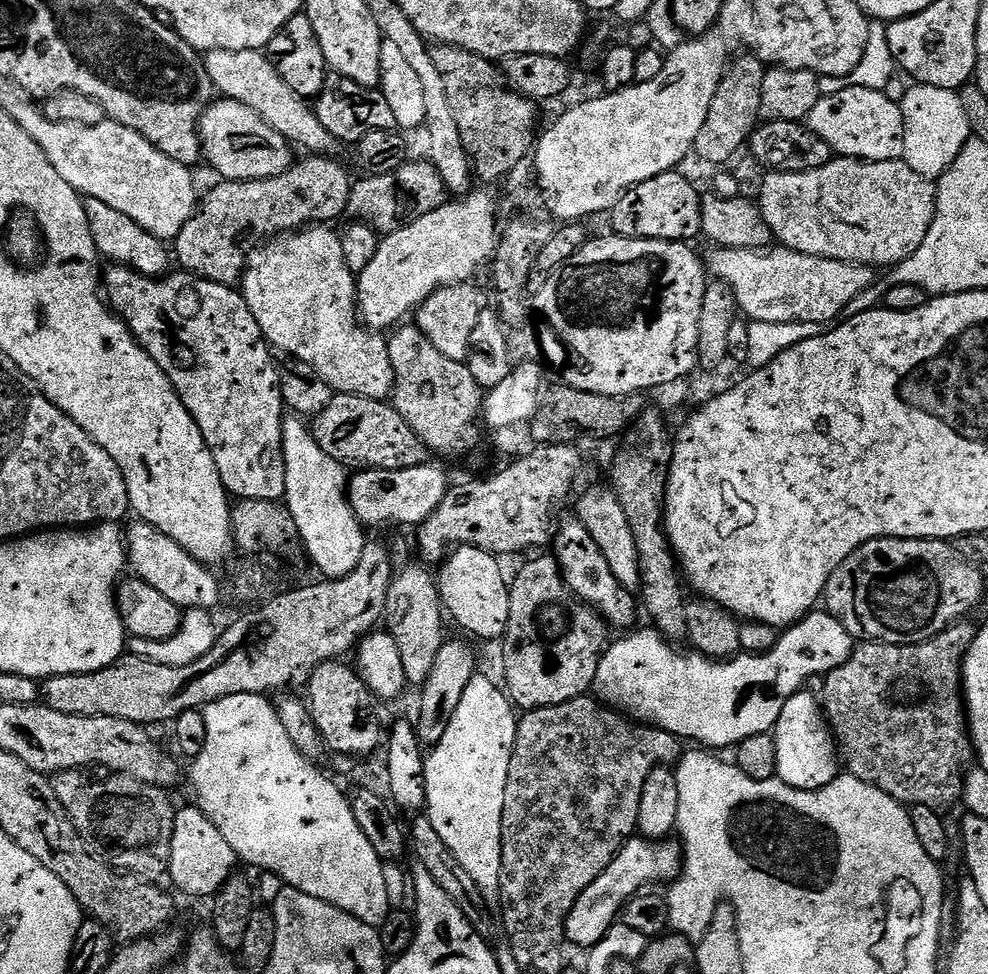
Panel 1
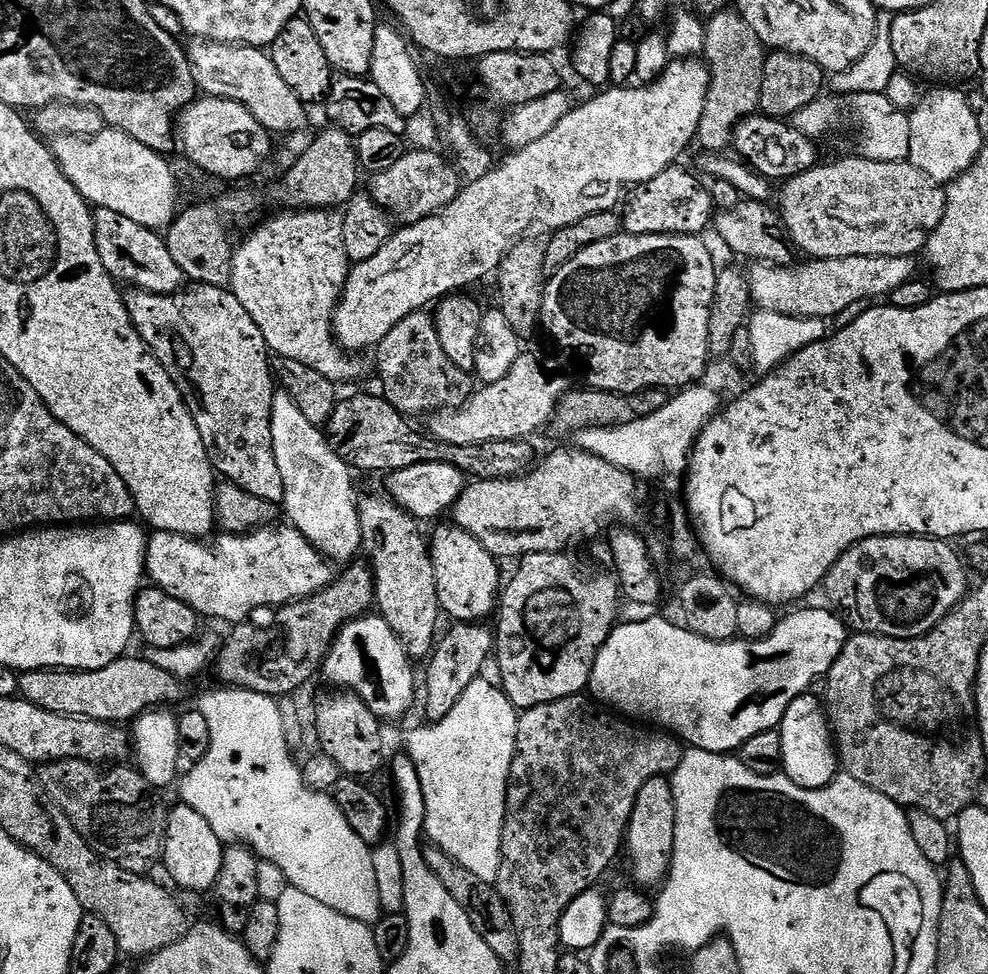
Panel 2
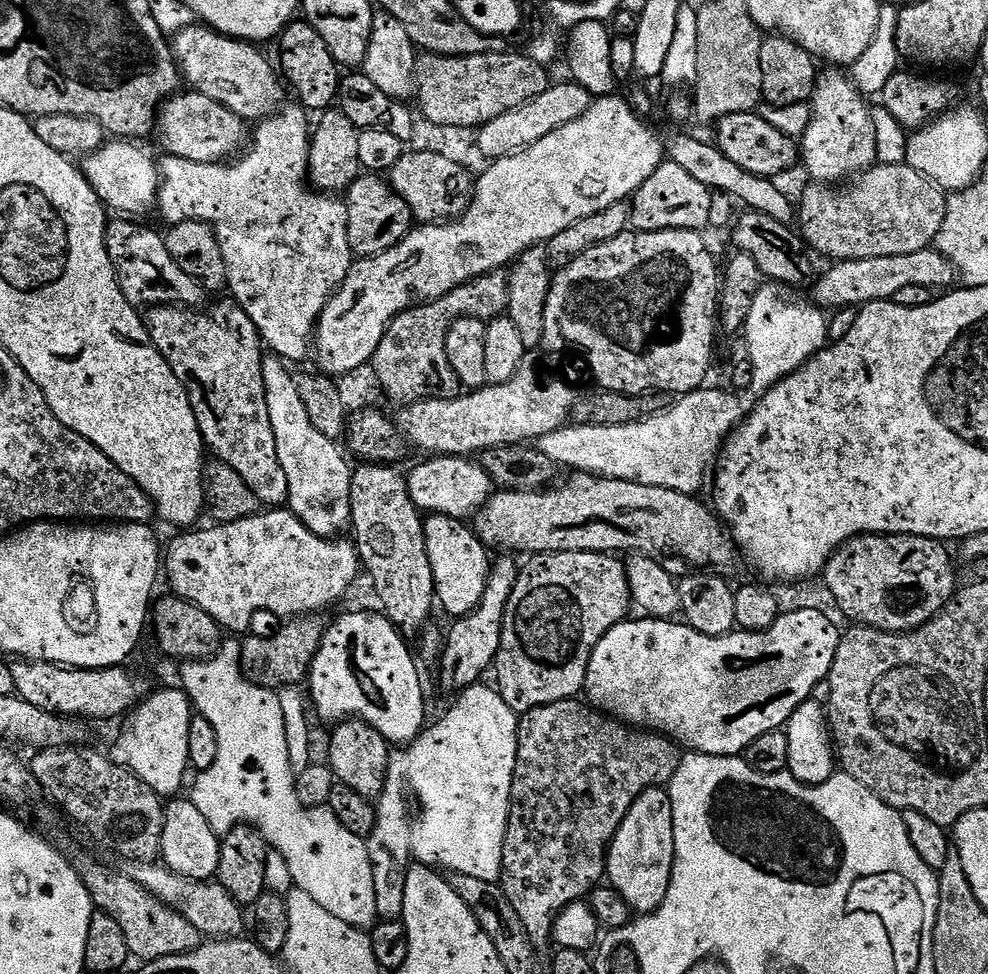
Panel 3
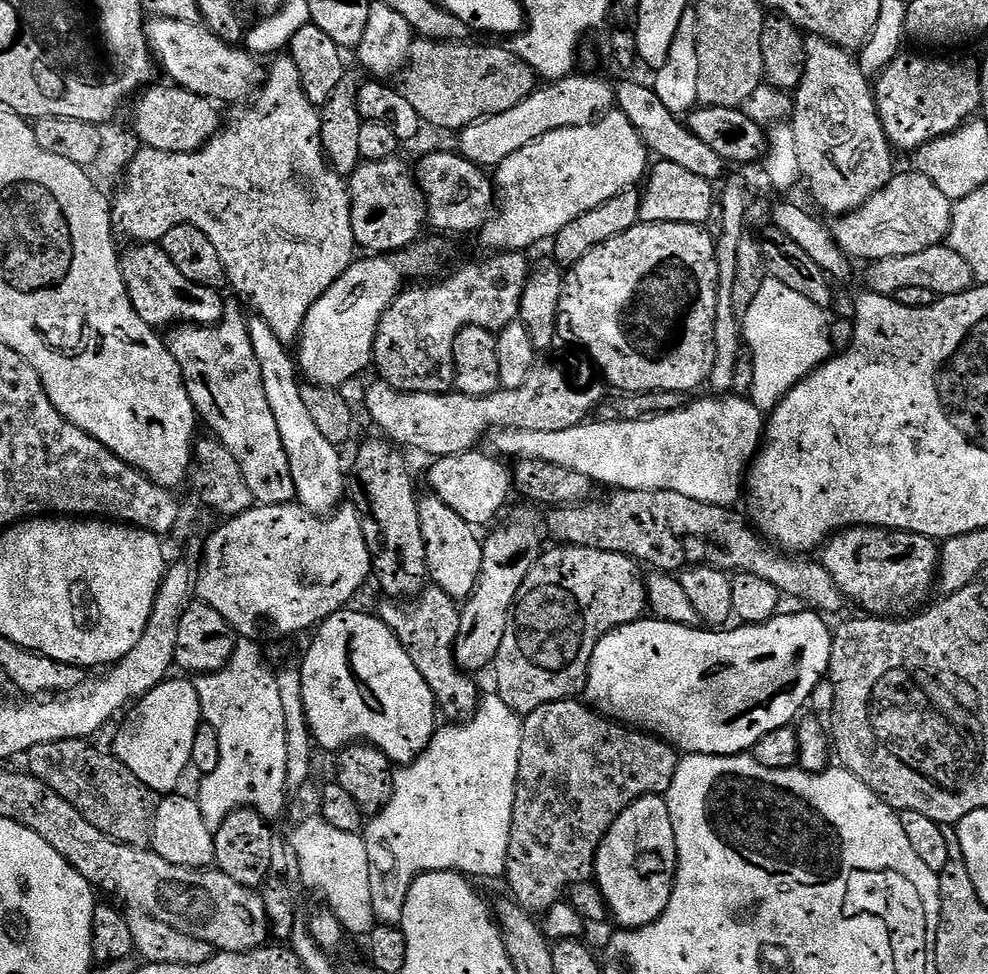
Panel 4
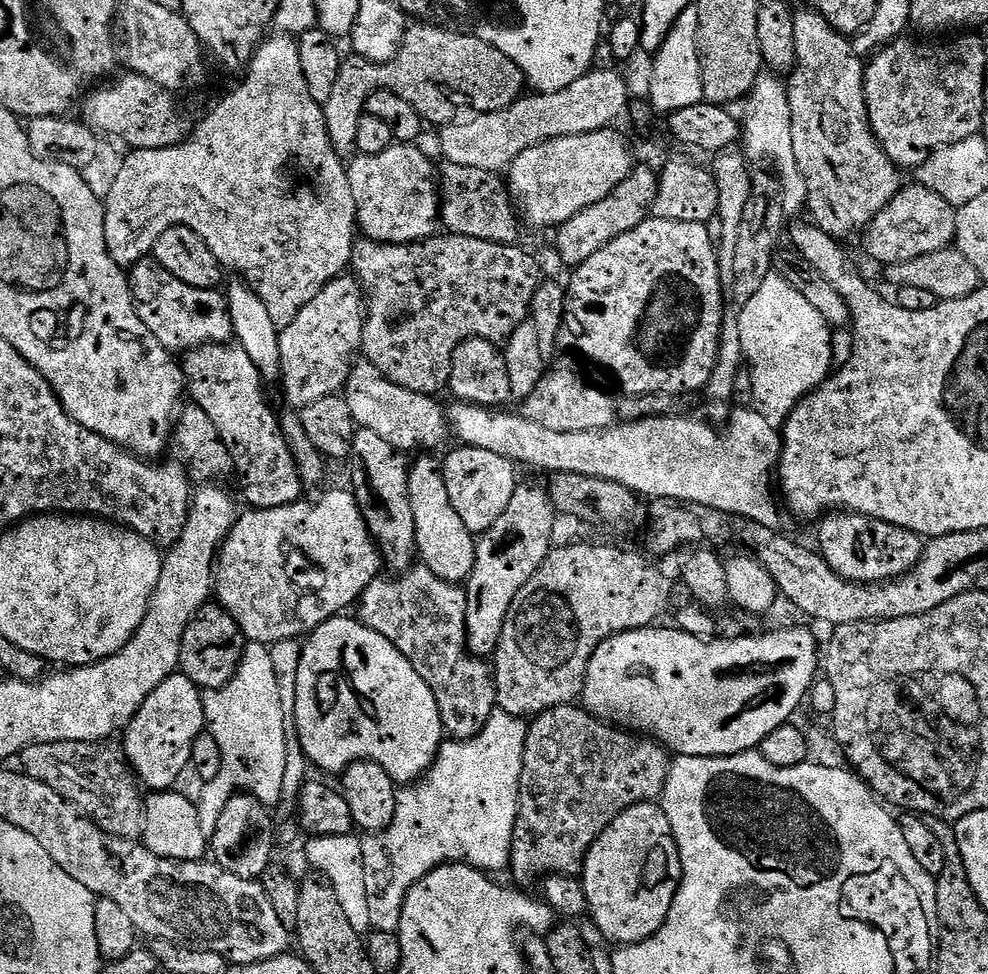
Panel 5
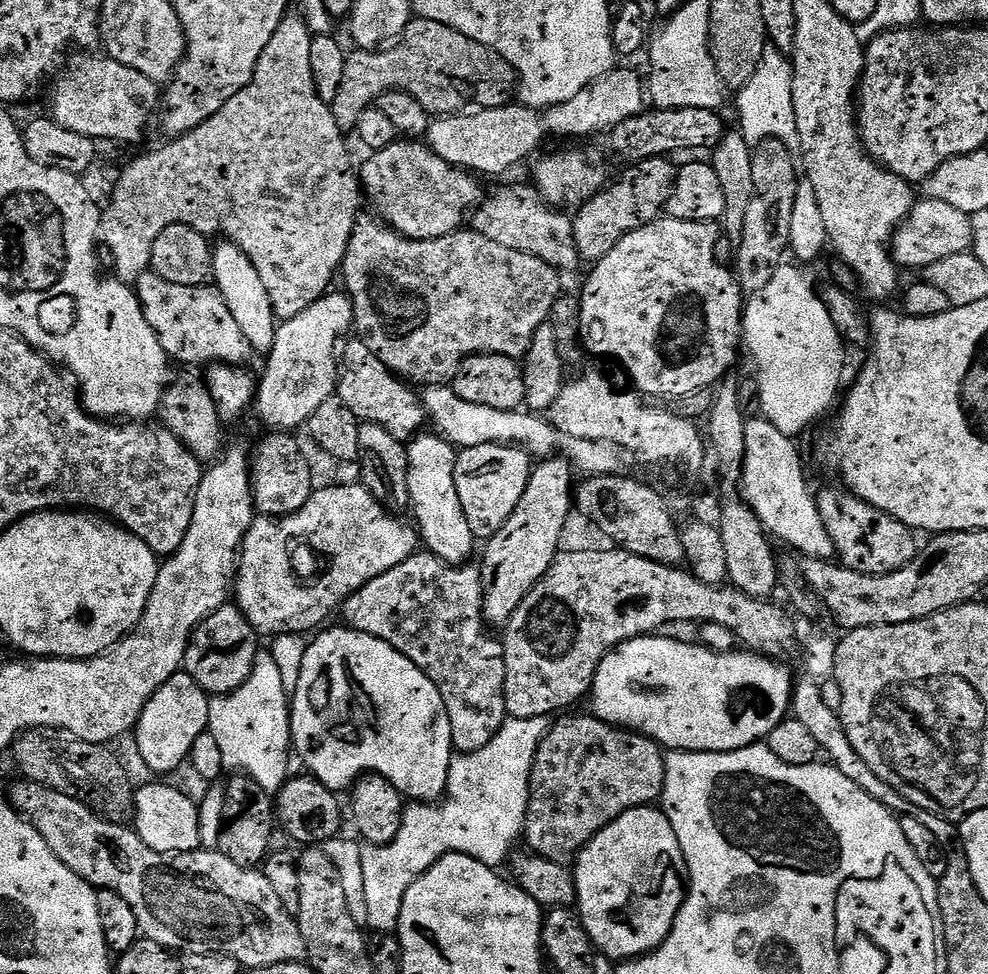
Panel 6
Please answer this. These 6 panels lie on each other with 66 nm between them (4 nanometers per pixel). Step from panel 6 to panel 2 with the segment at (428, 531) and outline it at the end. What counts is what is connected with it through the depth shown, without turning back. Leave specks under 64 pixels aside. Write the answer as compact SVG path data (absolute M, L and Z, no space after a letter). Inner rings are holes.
M448 522L430 536L430 551L441 613L447 619L449 616L449 621L461 624L487 621L487 616L491 617L497 611L502 591L497 557L490 555L478 538Z

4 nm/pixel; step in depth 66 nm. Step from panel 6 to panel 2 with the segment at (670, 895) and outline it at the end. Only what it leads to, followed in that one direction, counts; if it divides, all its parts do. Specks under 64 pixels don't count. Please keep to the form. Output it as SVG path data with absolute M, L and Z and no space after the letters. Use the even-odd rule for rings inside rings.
M667 776L650 778L638 794L638 802L628 823L626 856L628 852L628 864L632 867L631 883L644 890L663 885L668 869L672 867L675 850L676 799L672 781Z

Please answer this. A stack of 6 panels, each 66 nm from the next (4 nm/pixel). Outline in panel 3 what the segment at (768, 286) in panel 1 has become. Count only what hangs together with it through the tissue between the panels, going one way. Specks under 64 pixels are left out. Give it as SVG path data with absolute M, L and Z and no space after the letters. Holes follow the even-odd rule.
M935 247L923 248L914 254L890 254L886 258L841 260L828 267L832 268L826 269L824 277L821 280L819 277L814 284L817 300L815 303L824 310L856 308L879 300L892 301L894 294L898 294L898 290L902 290L905 286L926 286L933 290L948 290L958 280L955 266L941 252L937 252Z

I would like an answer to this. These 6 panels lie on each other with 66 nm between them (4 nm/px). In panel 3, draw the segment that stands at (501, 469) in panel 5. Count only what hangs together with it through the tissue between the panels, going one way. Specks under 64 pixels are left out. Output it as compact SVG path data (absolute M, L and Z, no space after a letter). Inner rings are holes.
M432 456L406 476L410 498L424 514L453 516L455 520L467 521L475 517L488 497L493 495L494 485L479 462L462 456Z

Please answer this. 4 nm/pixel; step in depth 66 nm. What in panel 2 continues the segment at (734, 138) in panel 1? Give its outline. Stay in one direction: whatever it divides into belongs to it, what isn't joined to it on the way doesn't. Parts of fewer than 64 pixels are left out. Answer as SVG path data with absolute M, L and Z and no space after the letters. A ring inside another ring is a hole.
M725 10L707 17L702 56L710 69L710 75L706 106L702 110L696 140L704 147L705 153L720 154L731 145L736 127L759 109L766 49L760 43L758 34L754 34L739 12Z

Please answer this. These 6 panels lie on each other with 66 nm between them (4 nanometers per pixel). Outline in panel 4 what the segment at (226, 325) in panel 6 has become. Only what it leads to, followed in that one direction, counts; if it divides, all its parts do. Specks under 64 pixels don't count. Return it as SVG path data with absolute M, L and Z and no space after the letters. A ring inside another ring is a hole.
M139 242L128 246L120 252L120 269L122 278L126 282L126 290L130 294L130 302L134 310L138 310L138 318L146 322L150 327L157 330L167 329L169 326L179 326L181 324L219 324L224 318L225 297L220 297L221 293L215 288L207 288L198 282L190 282L174 262L166 254L166 250L159 244L142 244Z

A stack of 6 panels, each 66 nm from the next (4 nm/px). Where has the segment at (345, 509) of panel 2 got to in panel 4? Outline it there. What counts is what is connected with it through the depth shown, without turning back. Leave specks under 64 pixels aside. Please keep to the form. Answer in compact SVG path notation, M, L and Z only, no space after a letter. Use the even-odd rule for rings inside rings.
M259 318L248 320L250 342L254 346L254 358L258 358L258 366L262 370L262 390L266 390L266 402L270 402L270 410L274 410L274 422L278 422L278 434L282 434L282 446L286 450L286 458L290 462L290 478L294 478L296 500L307 512L332 514L341 507L346 496L346 464L340 461L341 449L337 445L326 442L326 437L314 426L306 402L302 402L302 380L298 375L298 364L290 353L289 345L278 342L278 336L266 322Z

